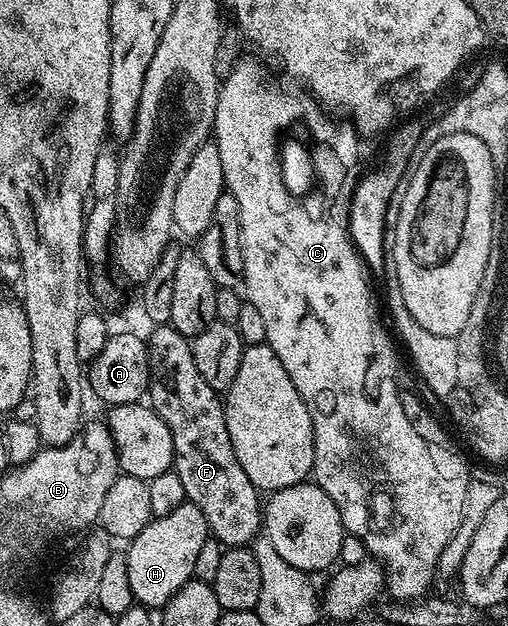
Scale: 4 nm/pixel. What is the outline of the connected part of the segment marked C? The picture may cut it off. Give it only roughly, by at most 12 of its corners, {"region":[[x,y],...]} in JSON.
{"region":[[253,59],[212,138],[243,295],[311,413],[312,478],[430,594],[471,478],[411,429],[347,227],[287,181],[315,111]]}

